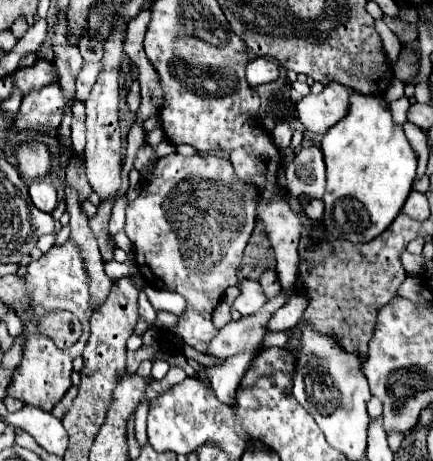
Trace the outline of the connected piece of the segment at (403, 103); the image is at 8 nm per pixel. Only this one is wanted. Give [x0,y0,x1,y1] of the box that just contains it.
[390,97,410,125]

